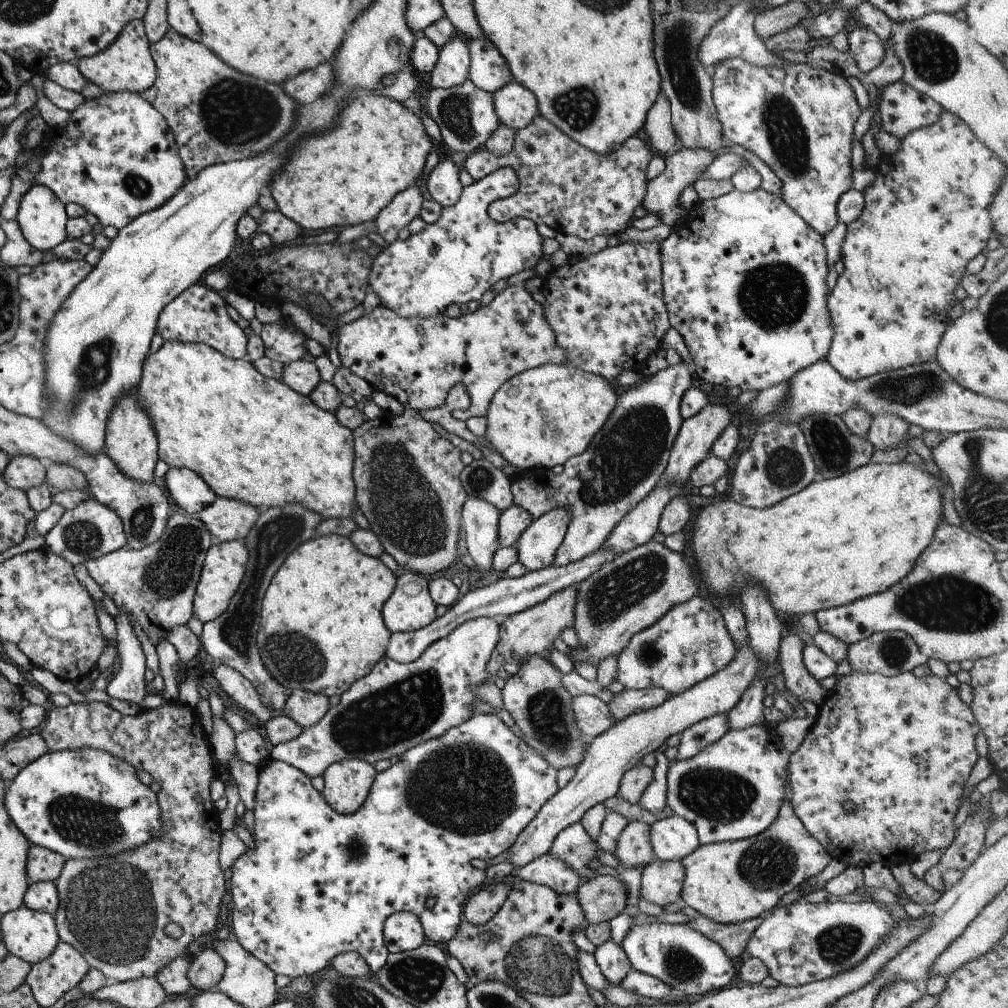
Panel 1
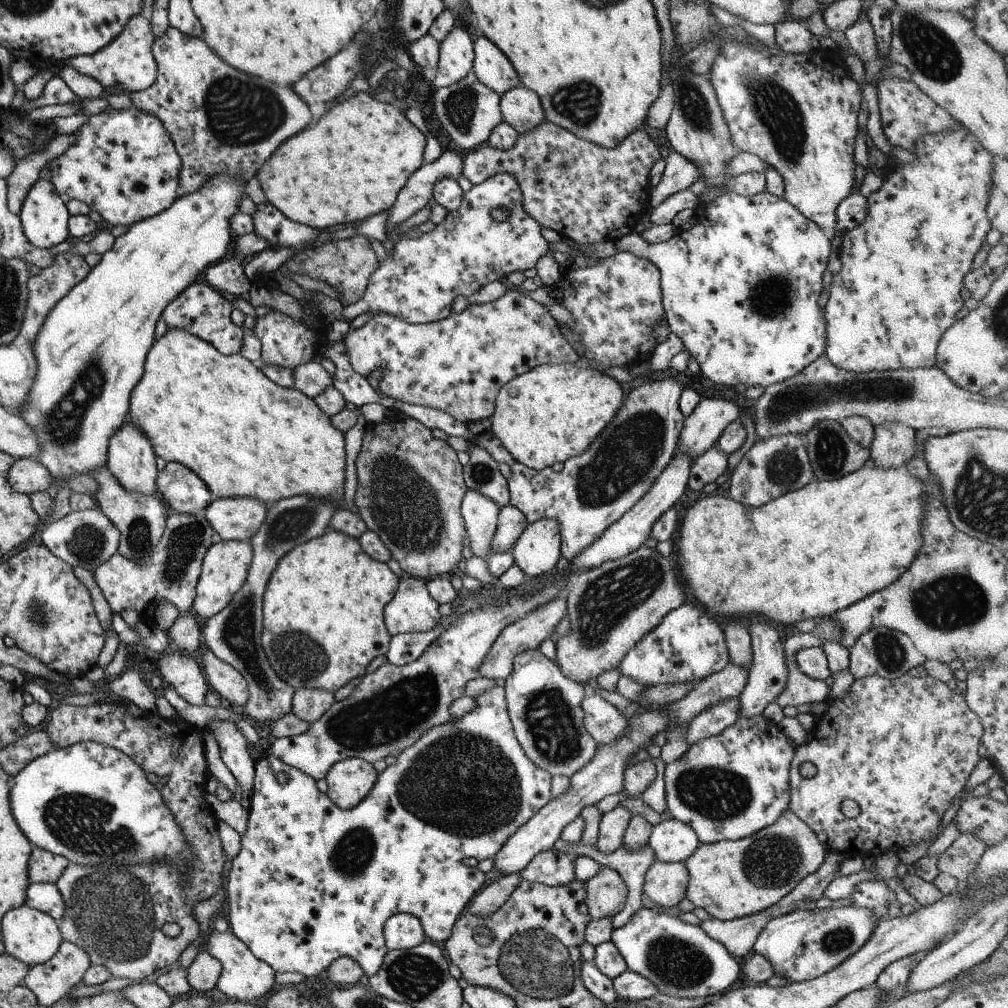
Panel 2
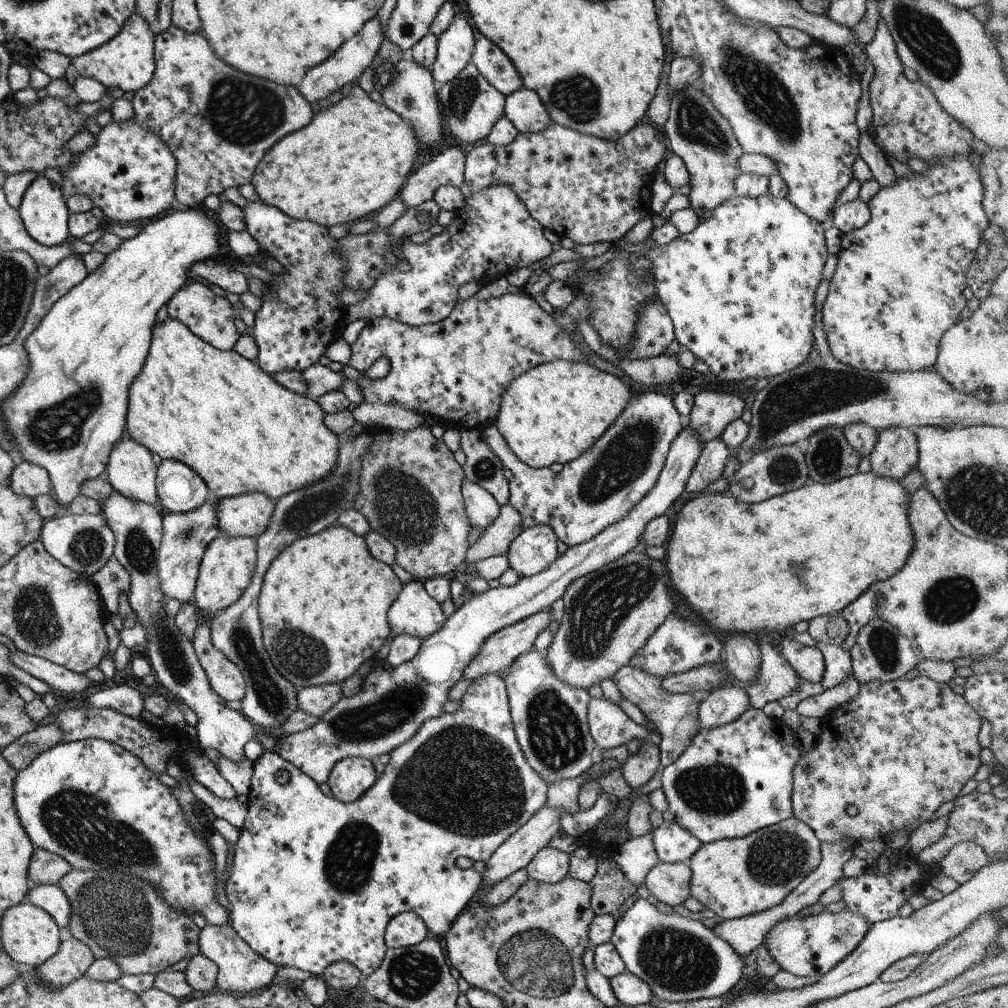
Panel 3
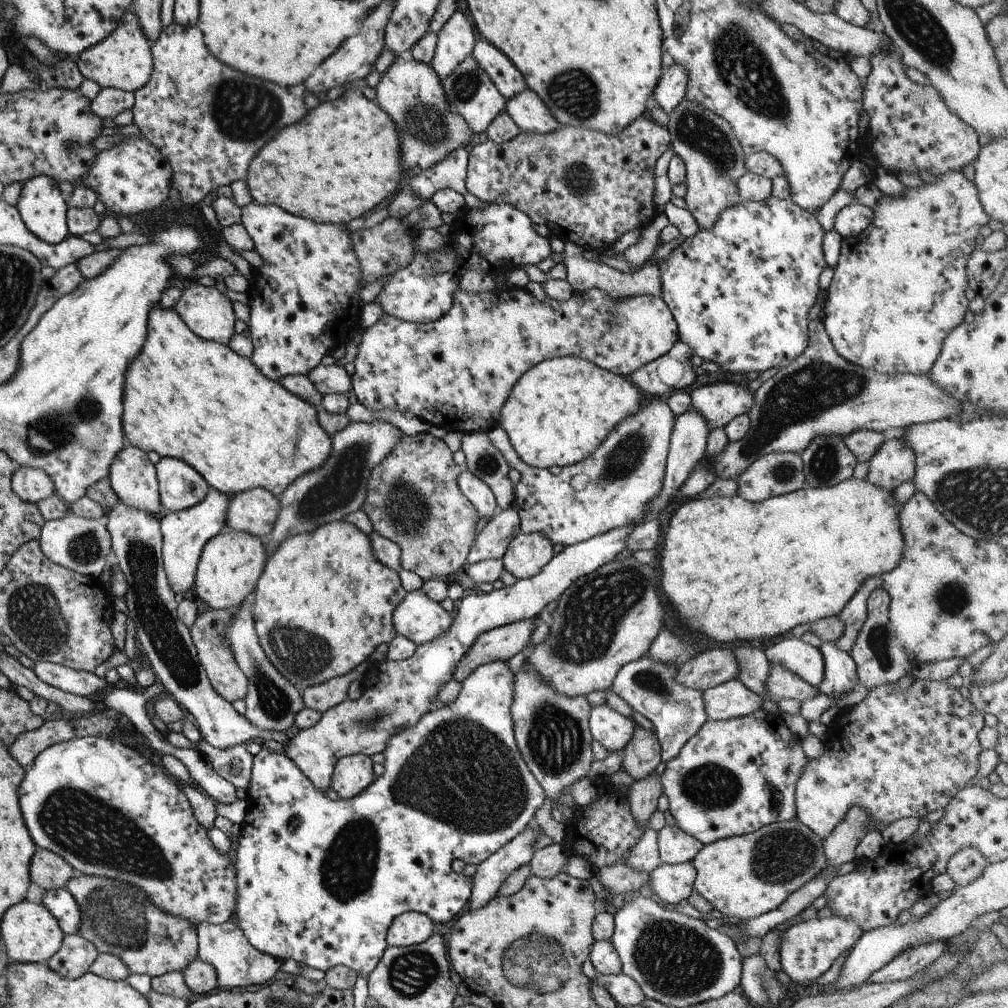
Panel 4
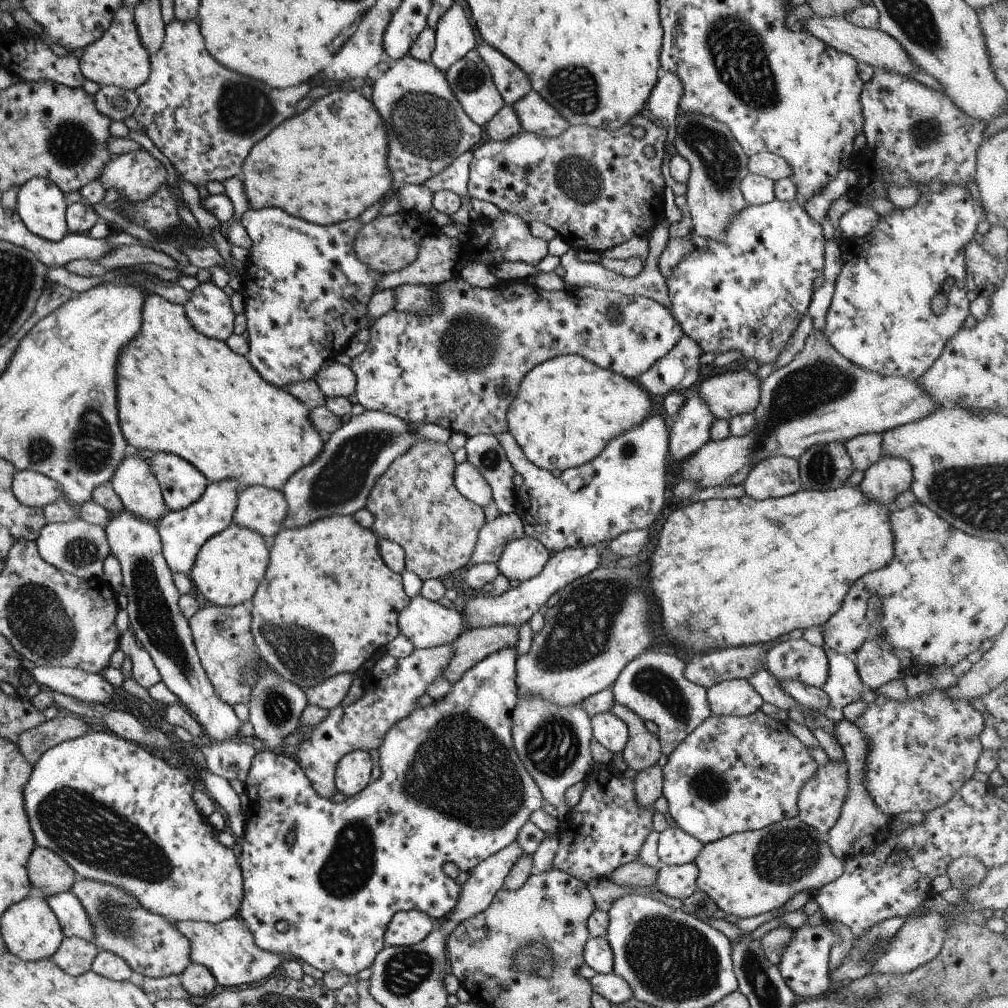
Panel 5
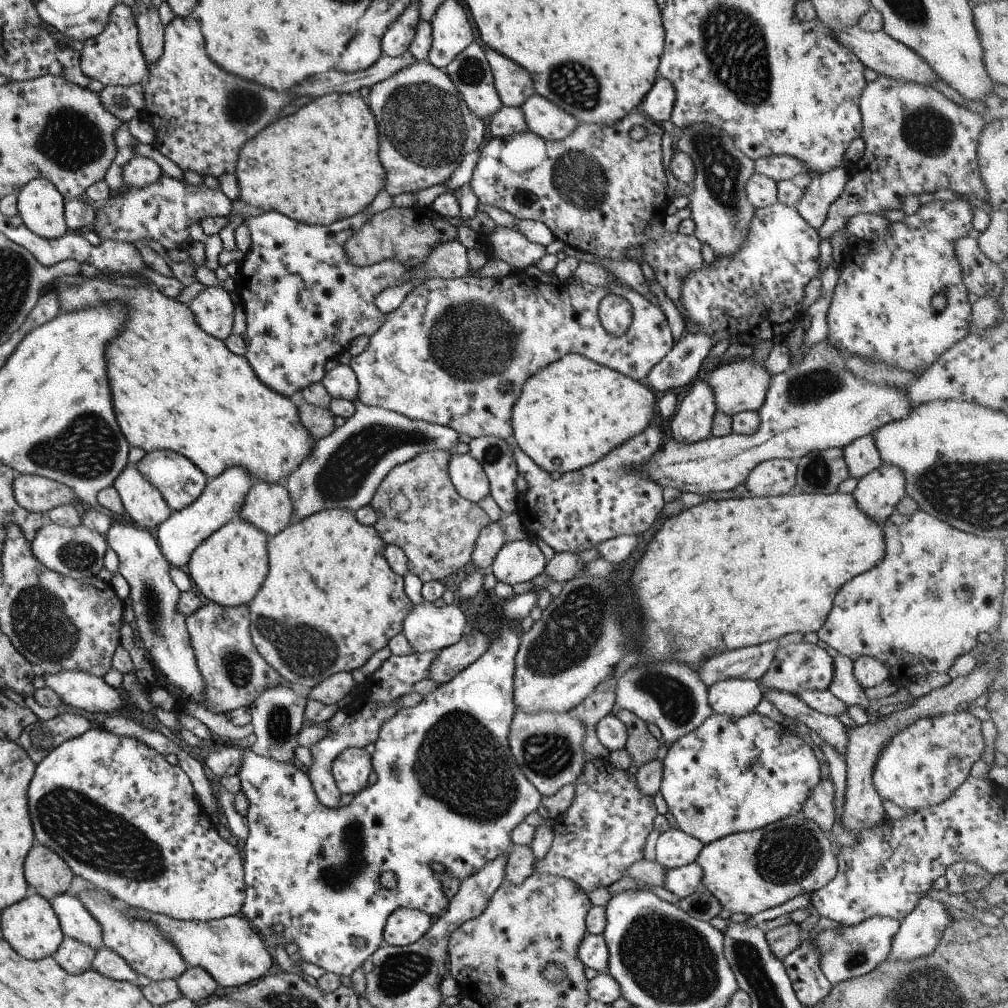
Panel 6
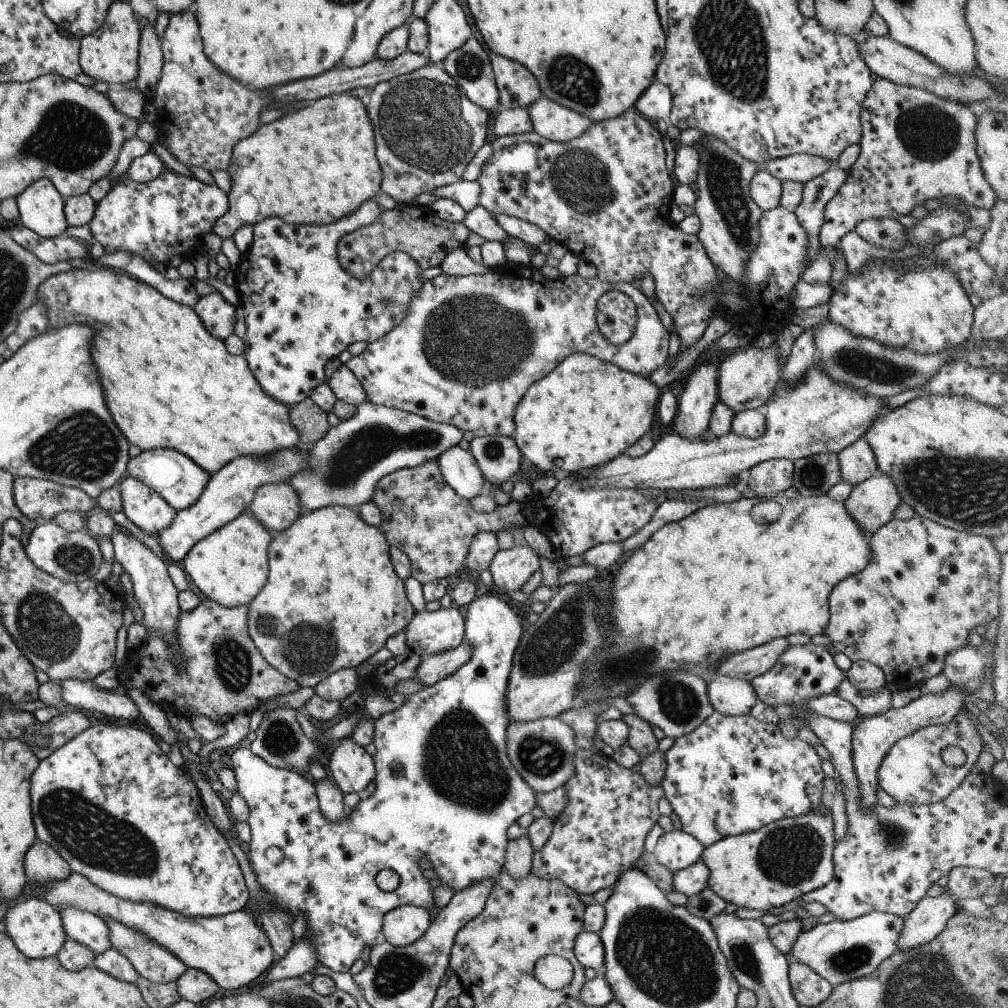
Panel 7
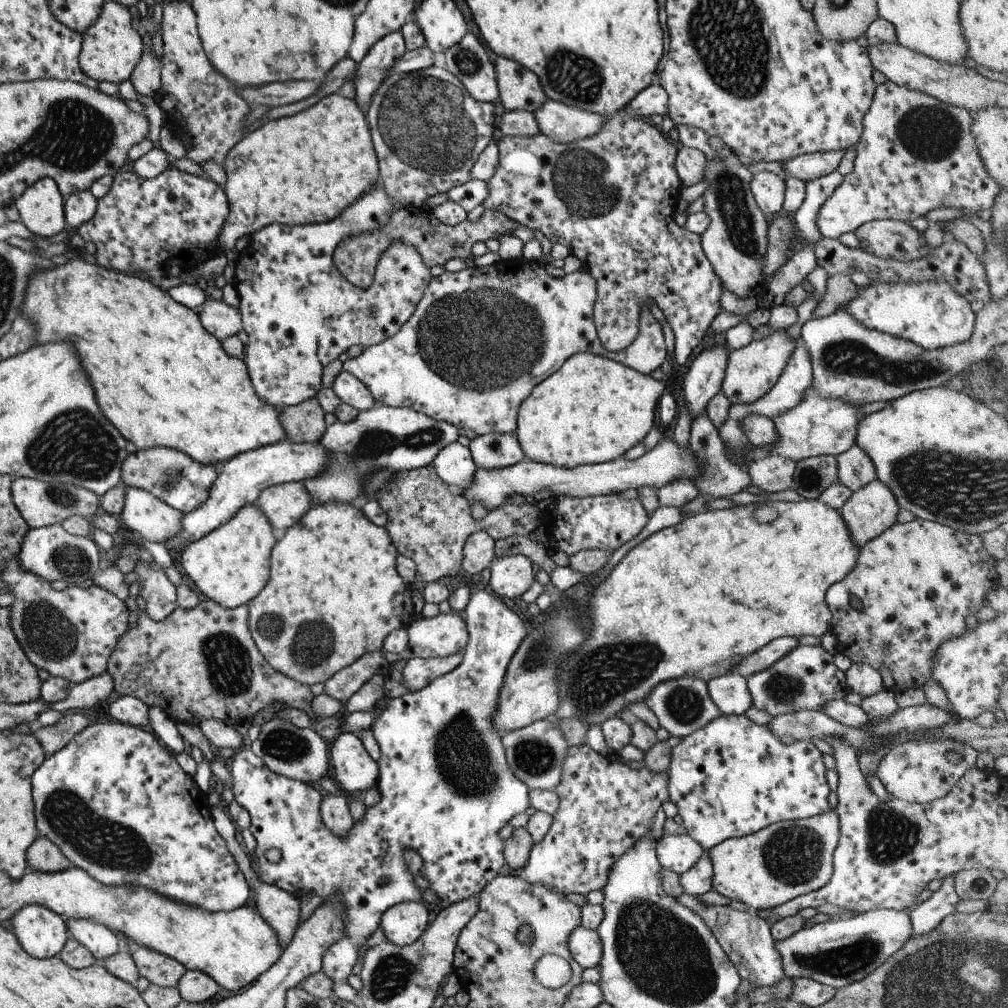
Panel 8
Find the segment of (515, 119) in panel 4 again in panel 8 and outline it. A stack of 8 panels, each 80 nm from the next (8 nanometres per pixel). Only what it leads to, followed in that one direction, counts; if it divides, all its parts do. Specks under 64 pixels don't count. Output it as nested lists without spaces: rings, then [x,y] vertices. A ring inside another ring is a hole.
[[[550,99],[537,106],[532,114],[540,134],[562,144],[593,136],[605,120],[599,114],[577,110]]]

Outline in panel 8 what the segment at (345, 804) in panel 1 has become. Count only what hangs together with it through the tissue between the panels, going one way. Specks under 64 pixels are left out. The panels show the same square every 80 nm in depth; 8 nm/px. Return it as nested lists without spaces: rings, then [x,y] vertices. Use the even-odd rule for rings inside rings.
[[[340,733],[329,750],[329,765],[343,794],[376,787],[378,766],[365,752],[358,733]]]

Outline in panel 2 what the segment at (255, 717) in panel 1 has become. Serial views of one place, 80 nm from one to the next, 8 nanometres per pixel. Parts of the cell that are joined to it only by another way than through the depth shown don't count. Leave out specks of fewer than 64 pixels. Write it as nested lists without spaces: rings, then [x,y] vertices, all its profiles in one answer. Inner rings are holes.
[[[205,644],[199,646],[199,658],[209,686],[226,705],[244,706],[248,691],[244,679],[229,664],[215,658]]]

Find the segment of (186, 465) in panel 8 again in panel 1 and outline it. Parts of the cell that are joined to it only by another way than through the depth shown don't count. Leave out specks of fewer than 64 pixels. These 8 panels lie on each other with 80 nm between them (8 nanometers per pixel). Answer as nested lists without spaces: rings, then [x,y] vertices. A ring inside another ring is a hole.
[[[169,467],[159,482],[171,501],[188,515],[197,516],[217,497],[198,474],[185,467]]]

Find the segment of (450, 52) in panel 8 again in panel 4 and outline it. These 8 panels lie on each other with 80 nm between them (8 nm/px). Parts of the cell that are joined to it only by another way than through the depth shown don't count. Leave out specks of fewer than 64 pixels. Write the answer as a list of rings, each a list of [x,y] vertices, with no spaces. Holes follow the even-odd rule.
[[[467,56],[447,78],[441,81],[441,88],[444,88],[445,102],[453,114],[459,114],[469,130],[476,136],[476,140],[482,139],[482,134],[487,130],[489,122],[497,117],[505,107],[505,98],[497,92],[487,74],[477,66],[477,62]]]

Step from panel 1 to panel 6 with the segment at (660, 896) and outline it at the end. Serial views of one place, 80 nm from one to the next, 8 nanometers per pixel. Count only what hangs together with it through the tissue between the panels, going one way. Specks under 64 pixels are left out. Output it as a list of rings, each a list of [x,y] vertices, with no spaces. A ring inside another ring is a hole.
[[[687,864],[673,869],[665,869],[662,887],[677,899],[691,895],[700,885],[701,868],[697,864]]]

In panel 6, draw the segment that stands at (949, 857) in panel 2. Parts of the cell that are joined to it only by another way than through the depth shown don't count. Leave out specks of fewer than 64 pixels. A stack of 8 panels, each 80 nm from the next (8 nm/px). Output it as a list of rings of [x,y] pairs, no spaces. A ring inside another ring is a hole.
[[[955,862],[945,870],[944,877],[947,879],[947,893],[951,895],[963,894],[969,892],[979,892],[983,890],[991,875],[985,870],[982,870],[973,862]]]

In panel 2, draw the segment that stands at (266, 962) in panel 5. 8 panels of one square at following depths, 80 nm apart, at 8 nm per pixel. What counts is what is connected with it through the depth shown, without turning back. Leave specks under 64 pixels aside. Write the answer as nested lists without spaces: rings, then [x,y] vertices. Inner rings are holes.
[[[211,927],[205,937],[202,948],[221,964],[221,974],[217,980],[216,988],[219,993],[228,1000],[239,1001],[241,1003],[255,1002],[265,998],[266,994],[271,994],[274,989],[274,971],[251,954],[247,946],[230,932],[217,932]]]

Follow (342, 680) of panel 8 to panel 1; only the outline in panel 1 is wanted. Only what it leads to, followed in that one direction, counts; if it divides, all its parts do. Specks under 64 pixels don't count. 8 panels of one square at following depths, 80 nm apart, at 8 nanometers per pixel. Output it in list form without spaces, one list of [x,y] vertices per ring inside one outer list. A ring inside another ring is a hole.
[[[295,689],[287,697],[280,713],[304,729],[315,724],[327,712],[328,702],[324,694]]]

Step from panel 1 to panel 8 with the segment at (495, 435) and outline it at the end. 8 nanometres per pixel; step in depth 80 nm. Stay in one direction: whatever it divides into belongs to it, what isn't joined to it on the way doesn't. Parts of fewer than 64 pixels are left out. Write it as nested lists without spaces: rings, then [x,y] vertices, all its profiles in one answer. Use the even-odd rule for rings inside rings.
[[[576,353],[570,358],[567,358],[553,374],[547,376],[545,380],[539,382],[536,386],[533,386],[533,390],[529,392],[529,396],[521,402],[521,405],[517,410],[516,430],[513,434],[517,440],[517,444],[519,444],[519,447],[521,448],[521,452],[523,452],[524,459],[531,460],[531,462],[549,464],[557,468],[571,469],[581,465],[595,465],[613,461],[619,456],[622,456],[628,449],[635,446],[635,444],[642,442],[646,434],[652,429],[653,420],[655,420],[655,408],[657,408],[663,389],[664,381],[657,382],[657,380],[650,378],[649,375],[640,374],[631,368],[622,366],[613,360],[595,354]]]

